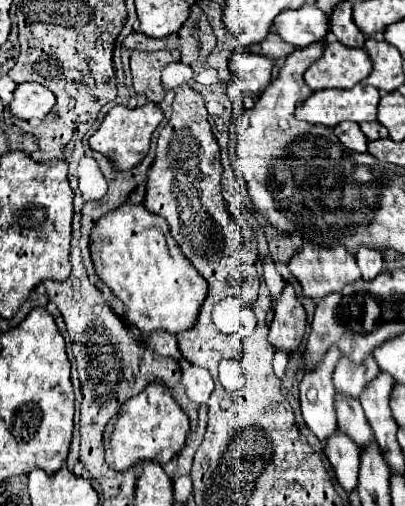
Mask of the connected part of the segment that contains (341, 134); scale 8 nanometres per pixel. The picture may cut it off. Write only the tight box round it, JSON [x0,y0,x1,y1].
[333,121,367,153]

